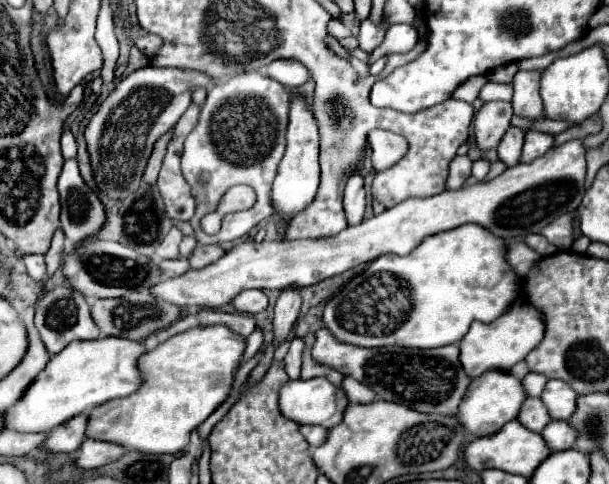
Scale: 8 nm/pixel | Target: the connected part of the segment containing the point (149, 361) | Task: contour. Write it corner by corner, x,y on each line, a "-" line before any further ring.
207,326
193,328
185,334
177,334
167,342
159,344
155,350
145,352
139,358
141,388
127,398
109,400
95,408
87,416
85,438
103,440
111,444
121,444
127,450
137,450
145,454
177,454
189,444
189,434
201,426
207,416
229,396
233,384
233,370
239,366
245,348
245,338
233,334
227,326

